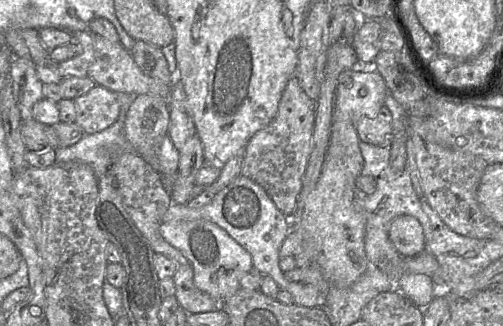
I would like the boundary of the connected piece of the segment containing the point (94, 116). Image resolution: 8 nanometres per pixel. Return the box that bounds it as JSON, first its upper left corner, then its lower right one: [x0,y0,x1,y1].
[73,85,120,134]

